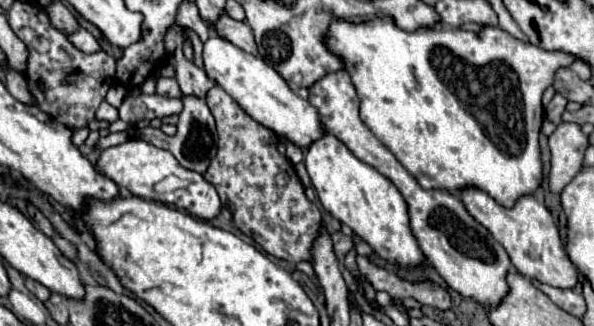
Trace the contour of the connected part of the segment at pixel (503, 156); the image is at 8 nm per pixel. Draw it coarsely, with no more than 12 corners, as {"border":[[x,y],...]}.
{"border":[[331,20],[361,120],[423,188],[541,186],[573,54]]}

